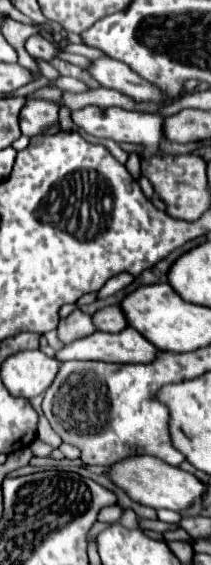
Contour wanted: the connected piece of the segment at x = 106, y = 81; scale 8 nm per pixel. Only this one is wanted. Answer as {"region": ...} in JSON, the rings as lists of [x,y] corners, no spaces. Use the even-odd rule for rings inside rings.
{"region":[[[102,57],[98,61],[92,61],[92,67],[88,69],[92,77],[106,89],[114,89],[132,101],[146,101],[146,103],[158,103],[158,101],[170,101],[172,97],[166,97],[166,93],[158,93],[154,85],[148,81],[142,81],[126,63],[114,61],[112,57]]]}

